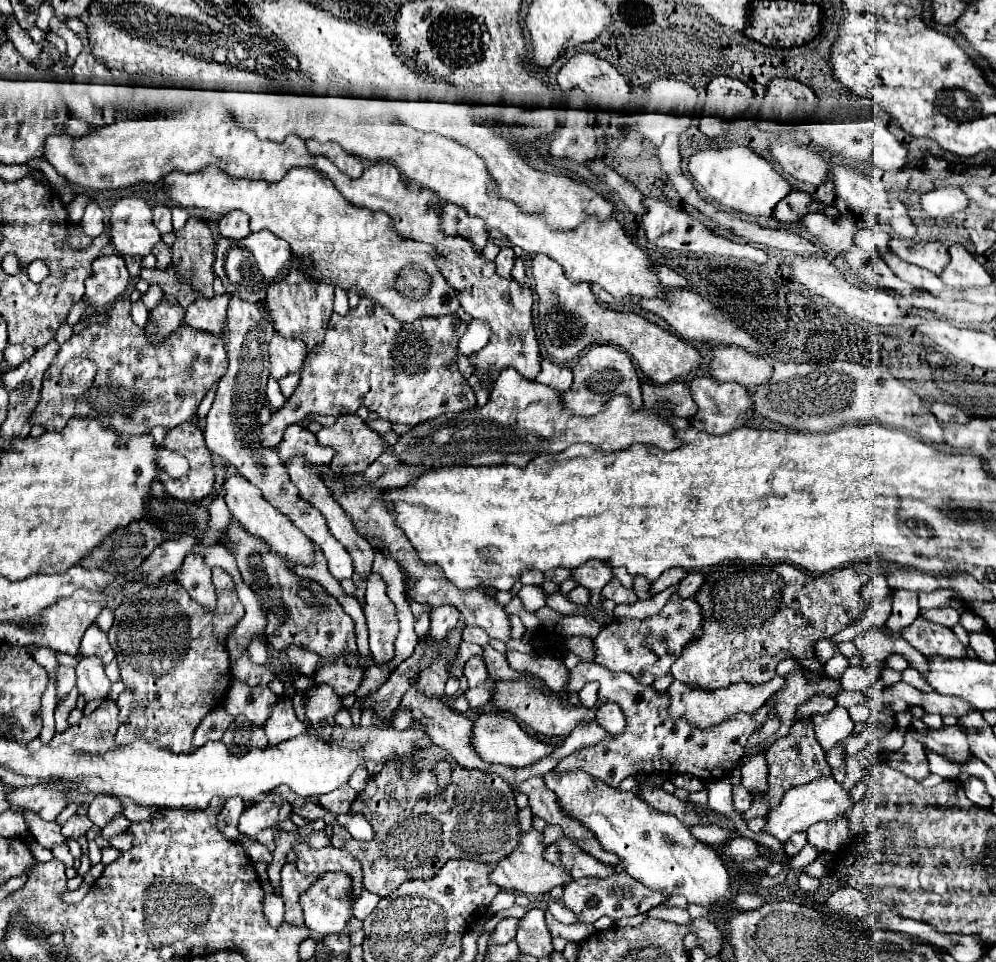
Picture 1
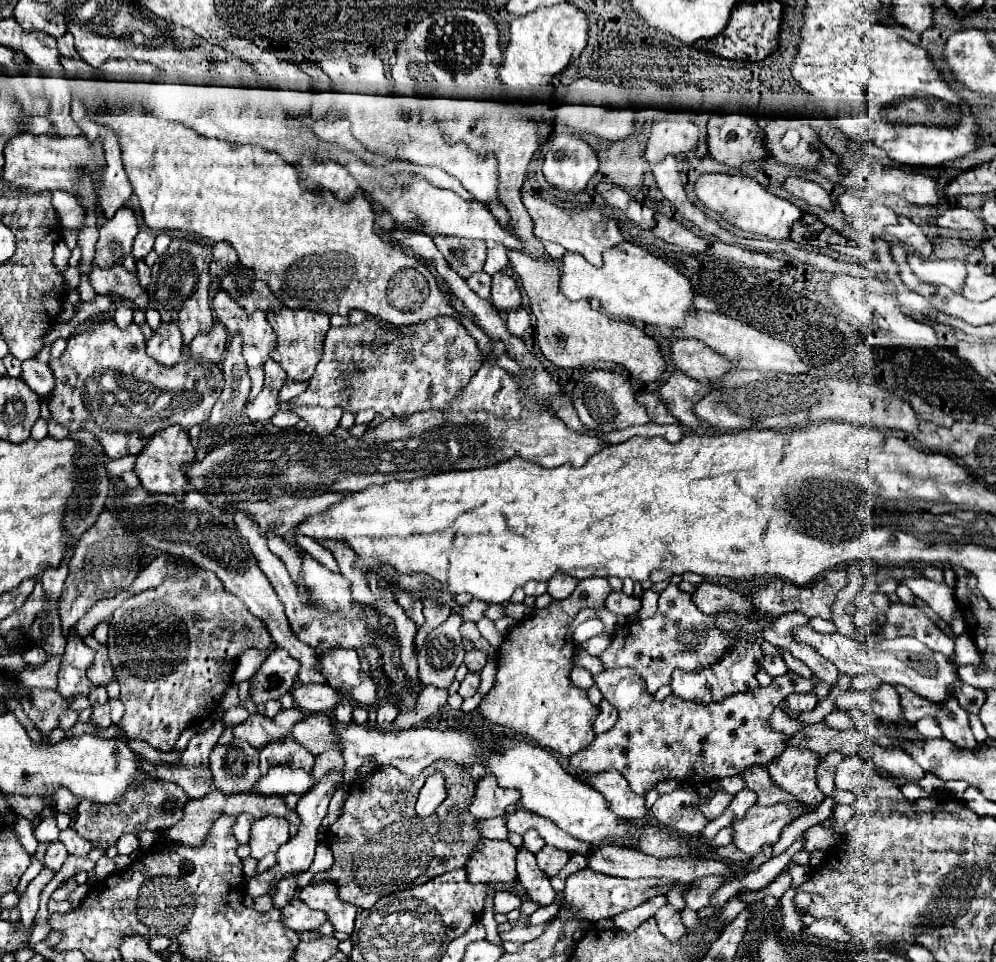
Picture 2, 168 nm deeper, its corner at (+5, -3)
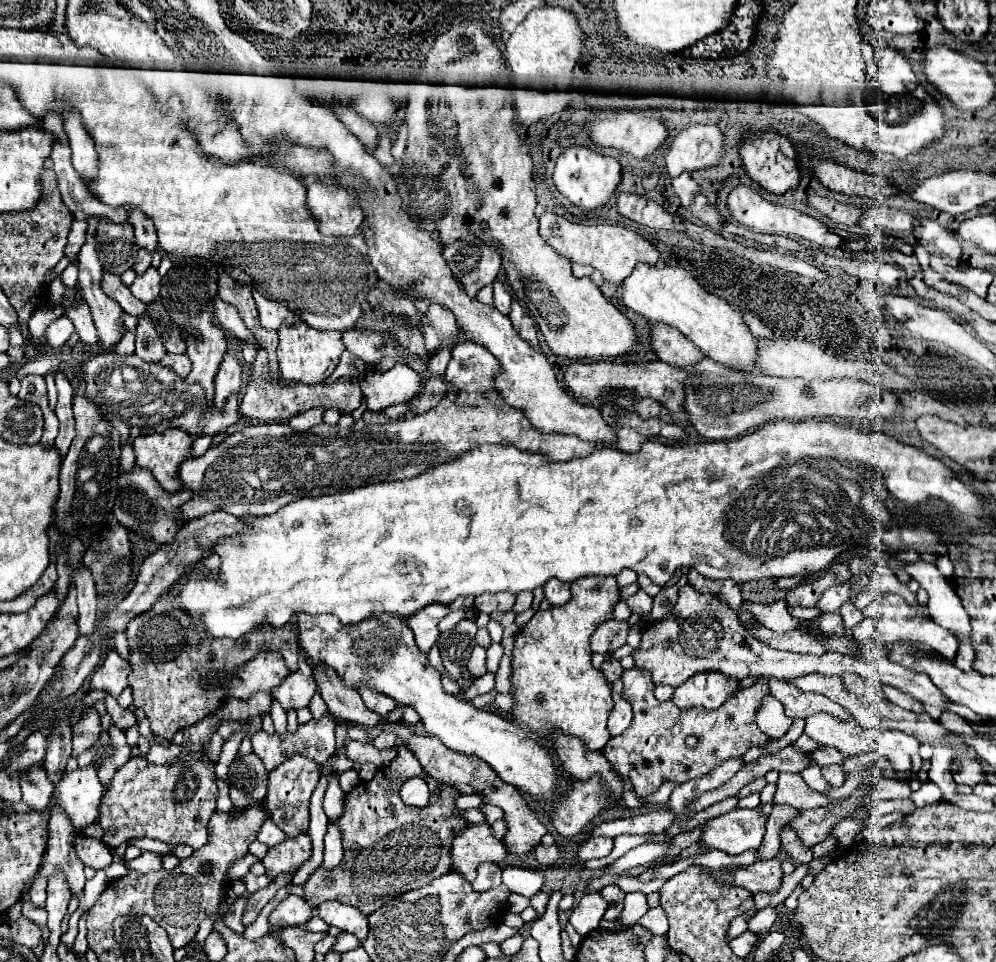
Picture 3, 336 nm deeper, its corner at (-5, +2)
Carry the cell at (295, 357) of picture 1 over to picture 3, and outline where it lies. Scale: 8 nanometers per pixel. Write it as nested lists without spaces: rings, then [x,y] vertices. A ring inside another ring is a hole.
[[[217,298],[215,300],[215,318],[217,318],[219,326],[227,328],[241,342],[247,342],[259,350],[259,344],[255,344],[255,336],[251,336],[251,332],[247,332],[245,324],[243,324],[243,320],[239,320],[239,312],[233,304],[227,304],[221,298]]]

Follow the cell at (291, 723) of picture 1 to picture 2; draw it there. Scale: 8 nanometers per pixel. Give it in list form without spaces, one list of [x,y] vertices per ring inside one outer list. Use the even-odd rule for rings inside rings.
[[[295,739],[273,741],[273,745],[265,745],[265,749],[261,749],[259,761],[261,775],[267,773],[273,765],[295,765],[305,771],[311,771],[315,765],[315,757]]]

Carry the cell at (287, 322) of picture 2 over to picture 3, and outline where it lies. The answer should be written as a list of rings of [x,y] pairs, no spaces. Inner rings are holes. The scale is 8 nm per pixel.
[[[303,322],[281,324],[281,328],[279,328],[279,346],[277,346],[279,374],[287,382],[319,384],[337,368],[343,350],[345,350],[345,346],[343,346],[343,340],[341,340],[339,332],[315,330],[309,324],[303,324]]]

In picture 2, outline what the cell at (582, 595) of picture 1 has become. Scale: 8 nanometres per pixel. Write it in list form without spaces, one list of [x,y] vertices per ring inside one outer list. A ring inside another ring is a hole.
[[[583,579],[567,599],[551,601],[549,607],[513,625],[497,651],[495,685],[479,707],[481,715],[563,757],[585,749],[595,739],[593,723],[599,715],[599,707],[589,701],[585,689],[571,683],[569,673],[573,669],[575,641],[569,623],[585,607],[603,607],[609,593],[611,587],[607,579]],[[533,685],[537,687],[533,689]]]

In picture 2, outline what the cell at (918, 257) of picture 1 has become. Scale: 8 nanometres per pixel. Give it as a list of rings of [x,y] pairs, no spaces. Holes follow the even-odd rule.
[[[909,255],[909,265],[921,281],[933,285],[947,285],[955,293],[961,293],[967,279],[967,269],[963,261],[957,259],[923,259]]]

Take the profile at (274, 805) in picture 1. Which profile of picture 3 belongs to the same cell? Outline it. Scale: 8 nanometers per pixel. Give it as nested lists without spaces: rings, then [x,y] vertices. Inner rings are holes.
[[[301,832],[295,838],[285,838],[281,844],[269,848],[263,864],[271,876],[297,870],[311,856],[311,838],[307,832]]]

